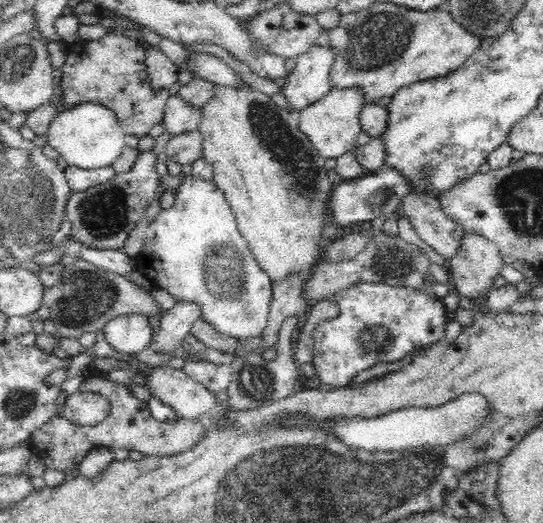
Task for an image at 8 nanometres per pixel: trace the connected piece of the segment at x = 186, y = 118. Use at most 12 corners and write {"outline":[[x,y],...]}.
{"outline":[[176,93],[167,100],[162,125],[171,136],[197,131],[201,107]]}

